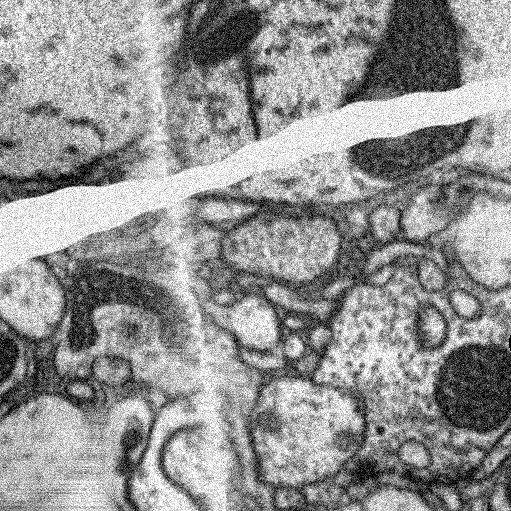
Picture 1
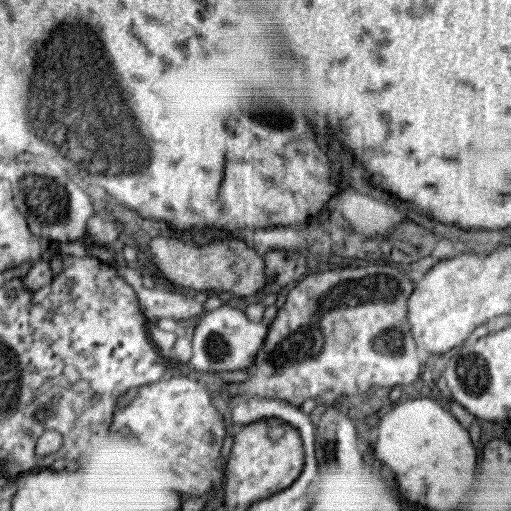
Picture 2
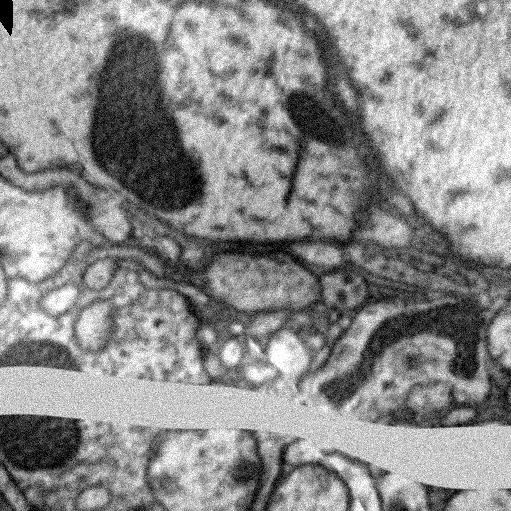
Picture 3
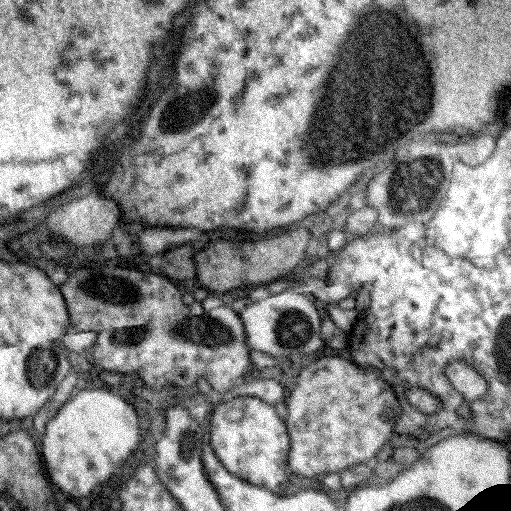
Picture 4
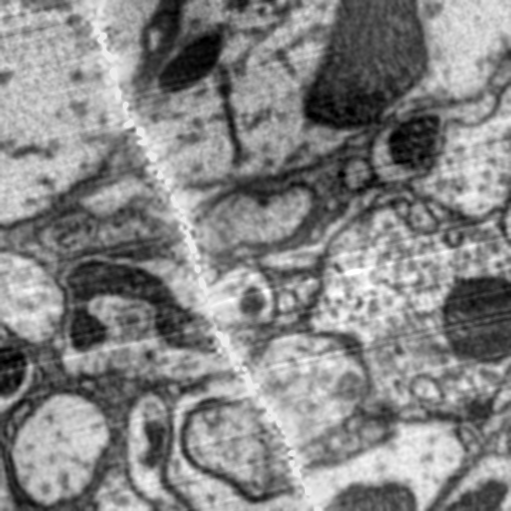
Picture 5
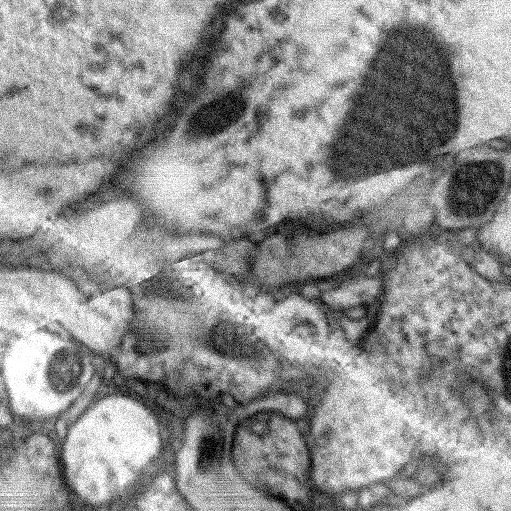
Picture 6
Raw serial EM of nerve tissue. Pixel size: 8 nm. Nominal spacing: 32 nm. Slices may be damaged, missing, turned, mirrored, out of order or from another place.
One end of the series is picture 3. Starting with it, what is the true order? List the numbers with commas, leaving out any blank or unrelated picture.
3, 1, 5, 2, 6, 4

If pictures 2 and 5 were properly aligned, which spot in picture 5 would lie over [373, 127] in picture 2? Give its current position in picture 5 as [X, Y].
[91, 116]

